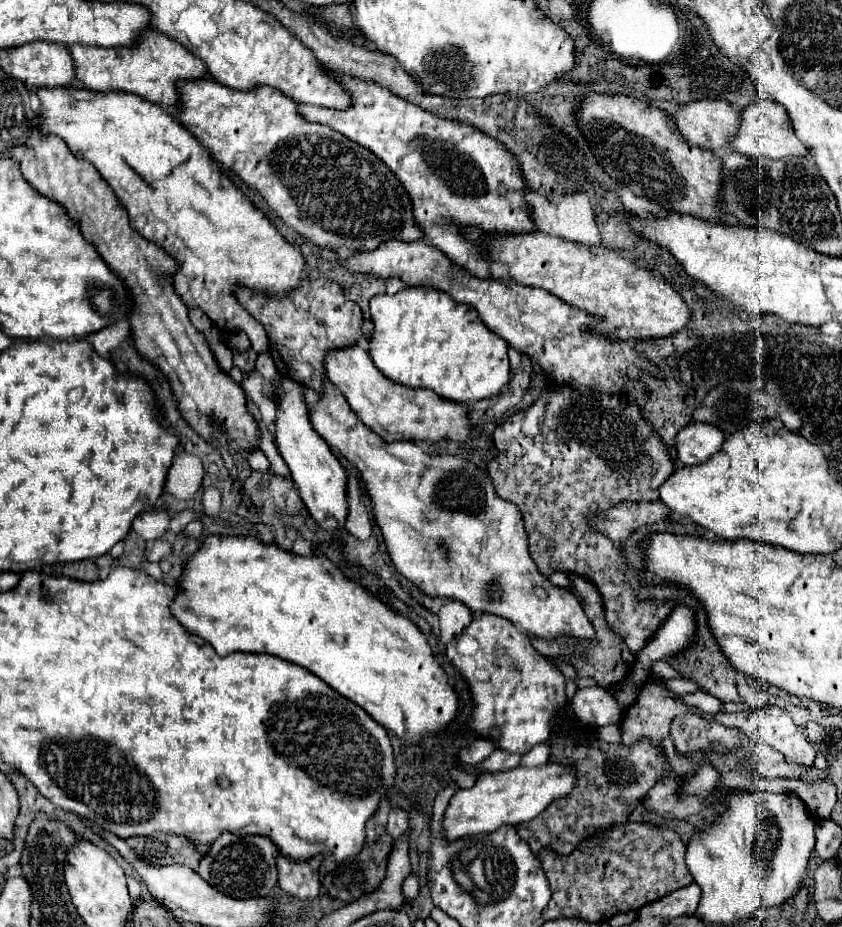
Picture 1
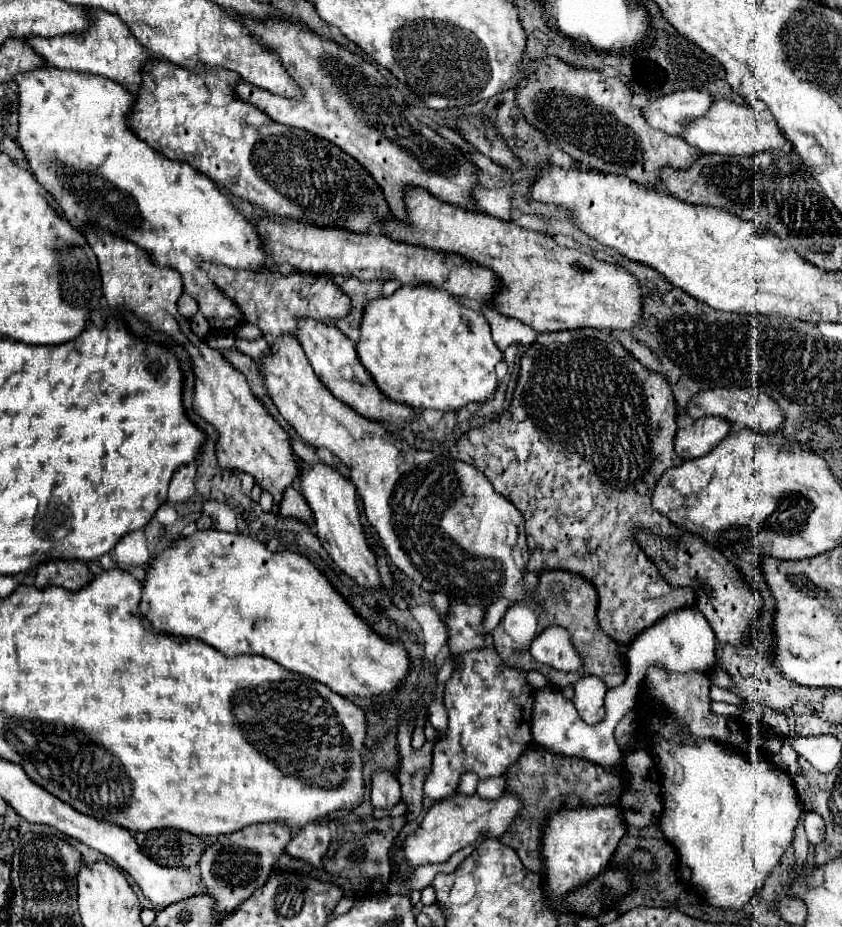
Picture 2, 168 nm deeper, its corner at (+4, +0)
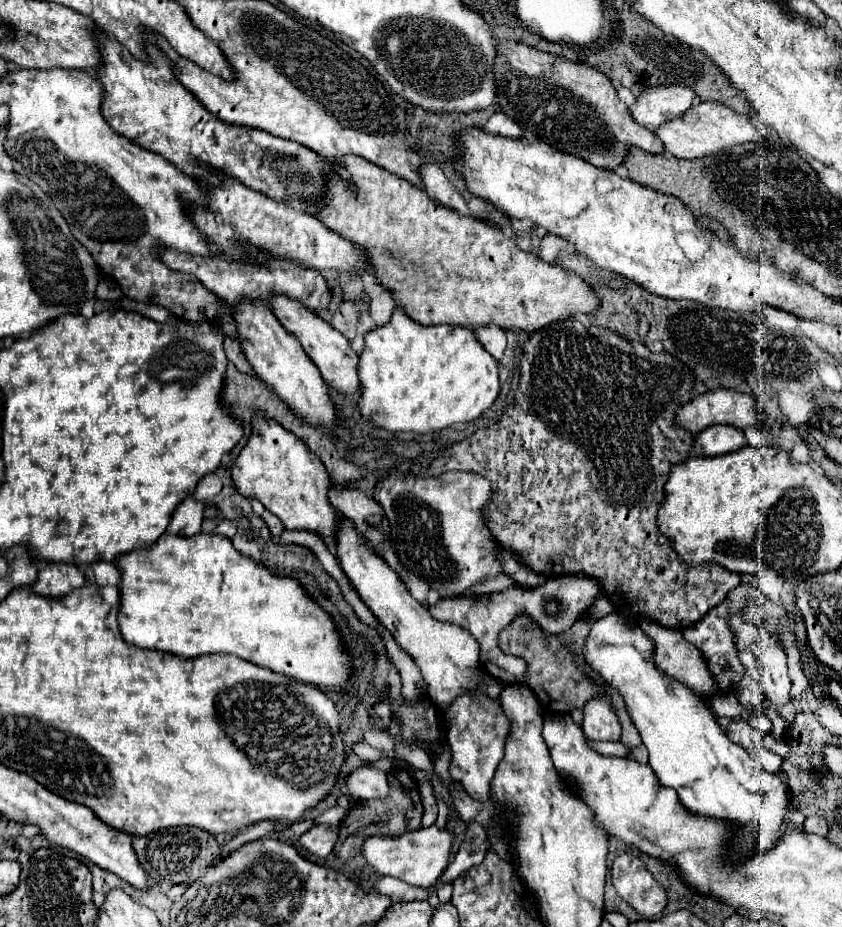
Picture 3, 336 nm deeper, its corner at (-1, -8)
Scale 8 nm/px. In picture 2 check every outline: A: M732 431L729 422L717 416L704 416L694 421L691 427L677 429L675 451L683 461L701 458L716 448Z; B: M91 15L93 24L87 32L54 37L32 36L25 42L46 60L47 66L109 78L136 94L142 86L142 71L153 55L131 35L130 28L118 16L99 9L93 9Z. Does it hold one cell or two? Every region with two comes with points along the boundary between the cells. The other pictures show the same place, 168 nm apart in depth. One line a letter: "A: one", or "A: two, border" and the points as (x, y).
A: one
B: one

